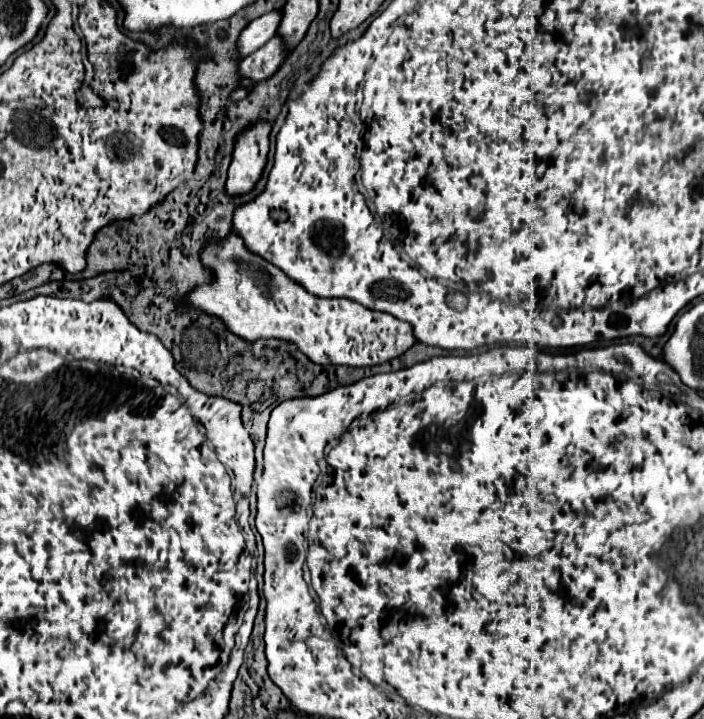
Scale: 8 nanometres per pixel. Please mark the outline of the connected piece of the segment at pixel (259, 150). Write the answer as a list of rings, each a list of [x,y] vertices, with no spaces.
[[[254,123],[254,127],[238,135],[226,181],[226,193],[230,197],[250,193],[260,181],[270,149],[268,135],[270,123]]]

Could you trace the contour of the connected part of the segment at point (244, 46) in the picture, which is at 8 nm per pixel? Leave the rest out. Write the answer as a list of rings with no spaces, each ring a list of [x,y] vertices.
[[[270,11],[258,19],[254,19],[242,33],[238,39],[238,53],[242,57],[250,55],[252,51],[256,51],[258,47],[262,47],[266,41],[270,41],[276,31],[278,25],[282,21],[282,13],[280,11]]]

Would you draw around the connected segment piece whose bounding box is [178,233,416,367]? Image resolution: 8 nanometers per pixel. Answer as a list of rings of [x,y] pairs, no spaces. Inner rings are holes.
[[[230,233],[224,241],[210,241],[206,245],[206,251],[202,253],[202,263],[214,271],[214,279],[210,283],[204,283],[202,287],[196,287],[186,301],[190,305],[180,305],[178,309],[184,313],[188,307],[200,309],[204,313],[220,317],[228,329],[242,337],[244,341],[256,341],[256,339],[284,339],[298,345],[298,349],[318,365],[348,365],[348,367],[372,367],[386,363],[394,357],[400,357],[406,353],[414,343],[414,331],[406,321],[394,319],[392,315],[370,311],[362,307],[360,303],[354,303],[350,299],[314,299],[312,295],[306,295],[302,287],[290,283],[278,267],[272,263],[266,263],[264,259],[258,259],[258,255],[250,255],[244,251],[242,239],[238,239],[234,233]]]

